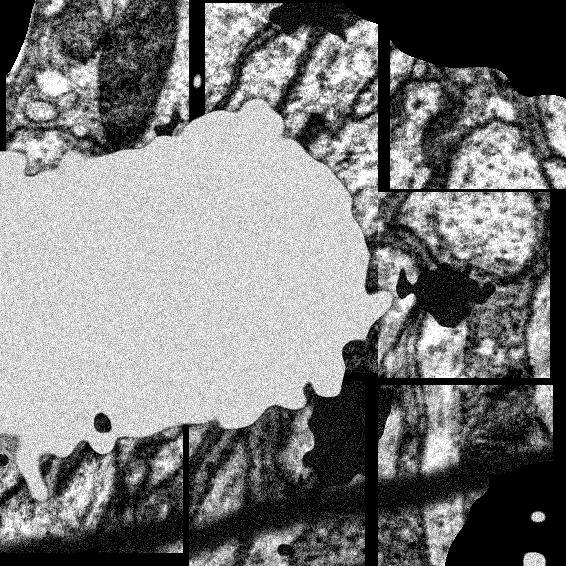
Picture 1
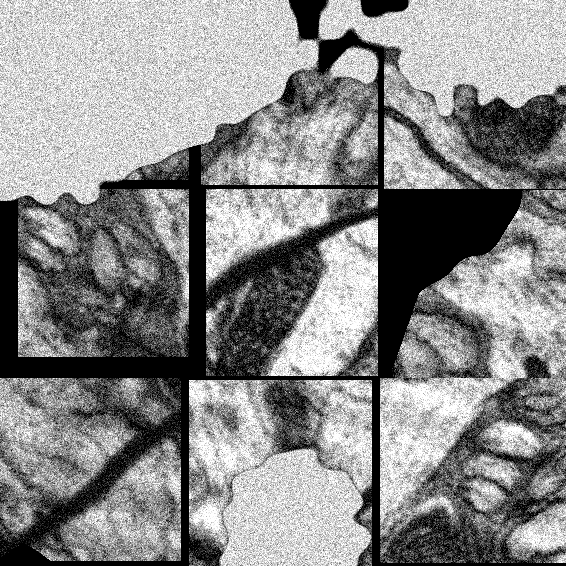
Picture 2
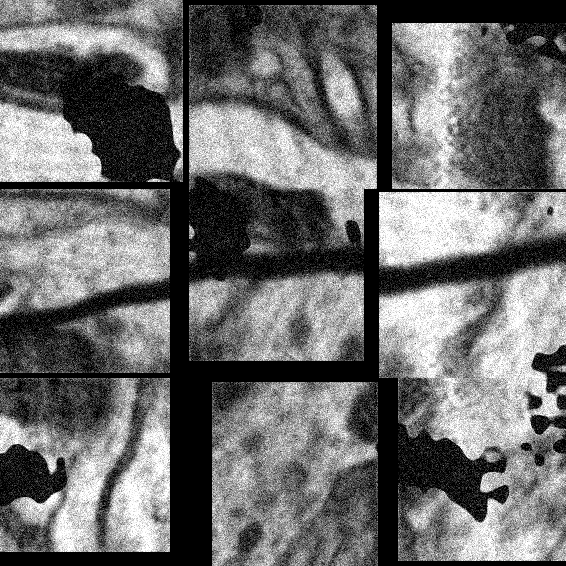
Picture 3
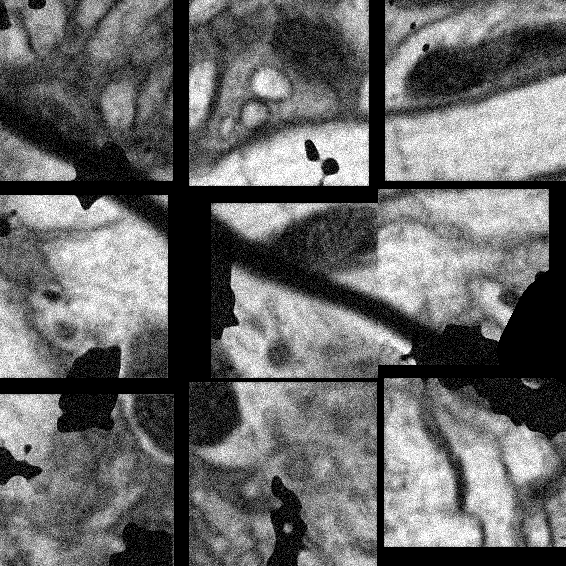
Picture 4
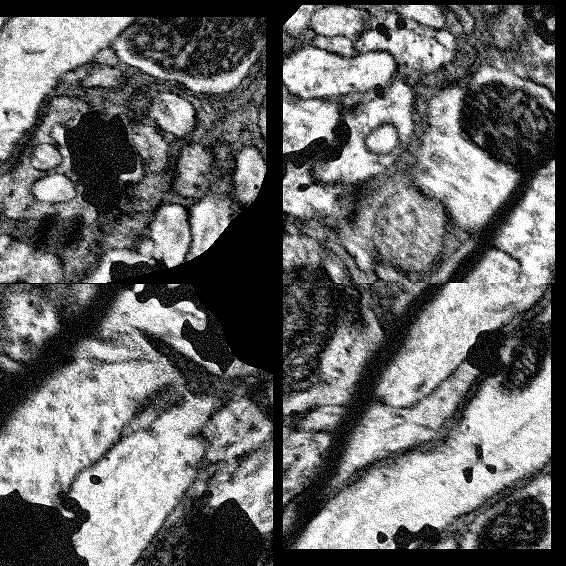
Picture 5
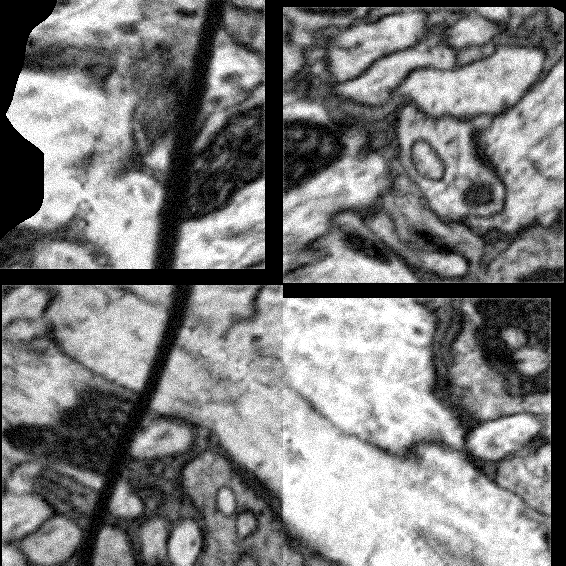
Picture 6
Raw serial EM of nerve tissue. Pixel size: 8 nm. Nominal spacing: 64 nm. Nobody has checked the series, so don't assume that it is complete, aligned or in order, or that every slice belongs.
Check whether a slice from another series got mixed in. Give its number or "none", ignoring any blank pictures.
1

